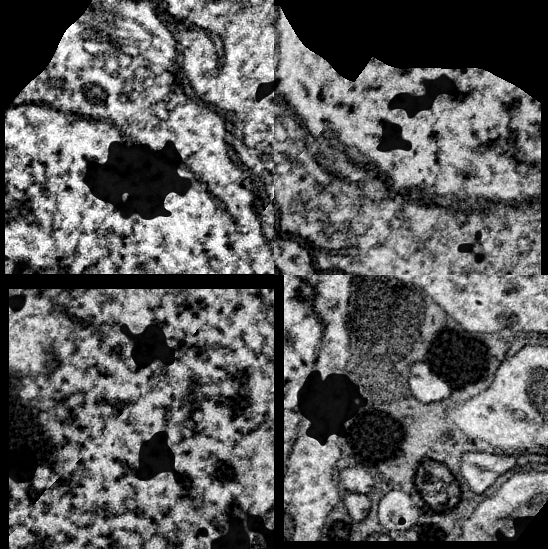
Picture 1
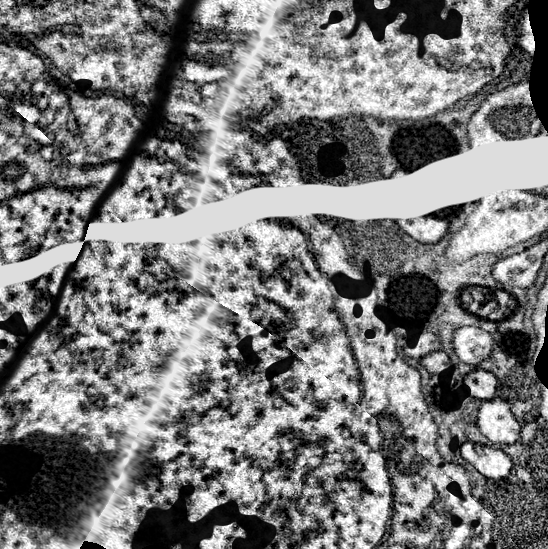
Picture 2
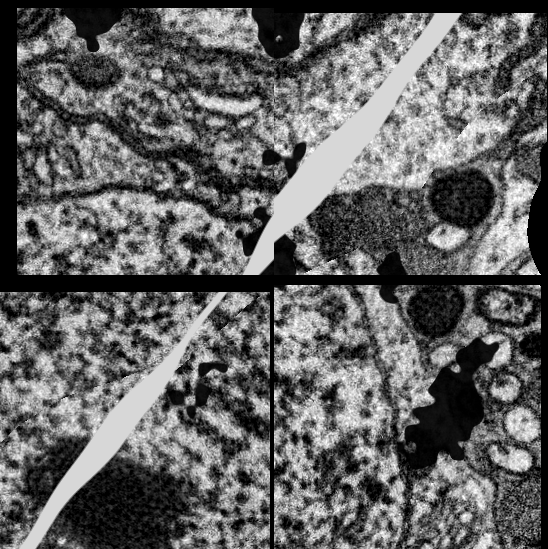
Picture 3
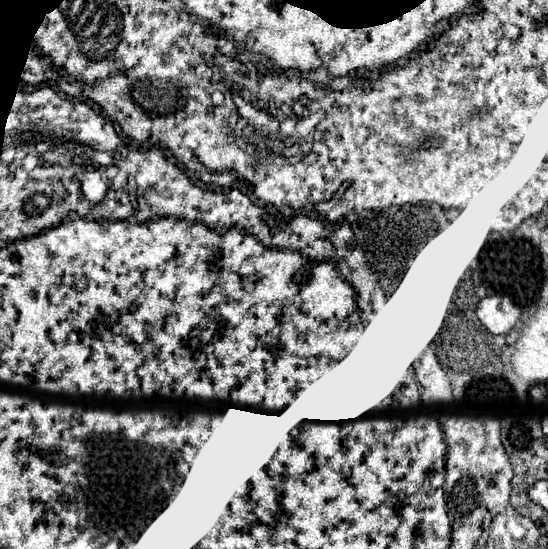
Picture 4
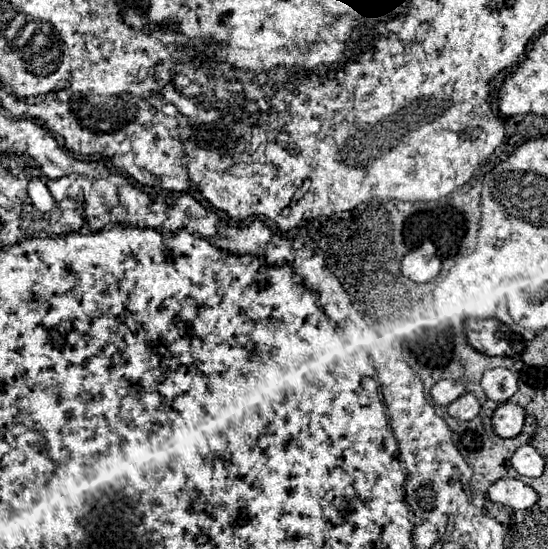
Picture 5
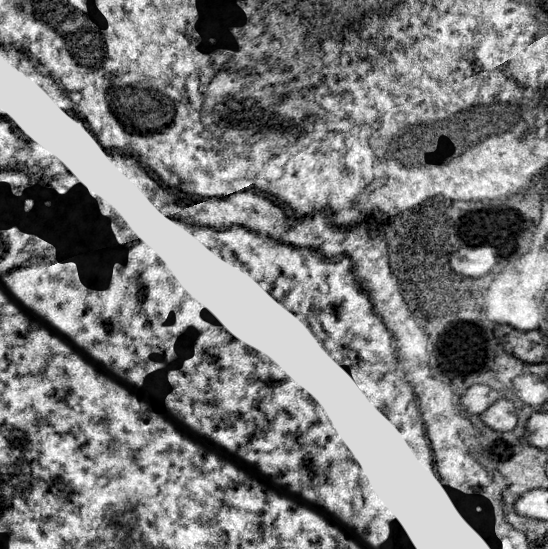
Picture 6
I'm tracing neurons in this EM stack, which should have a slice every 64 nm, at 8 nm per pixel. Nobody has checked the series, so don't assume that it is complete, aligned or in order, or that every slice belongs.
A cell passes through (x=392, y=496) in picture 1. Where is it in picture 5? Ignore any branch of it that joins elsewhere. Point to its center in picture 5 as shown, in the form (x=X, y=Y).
(x=500, y=385)

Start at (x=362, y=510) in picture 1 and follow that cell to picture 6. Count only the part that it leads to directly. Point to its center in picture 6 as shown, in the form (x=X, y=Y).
(x=500, y=416)

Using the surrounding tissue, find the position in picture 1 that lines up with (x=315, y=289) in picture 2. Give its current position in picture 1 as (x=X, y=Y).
(x=297, y=372)

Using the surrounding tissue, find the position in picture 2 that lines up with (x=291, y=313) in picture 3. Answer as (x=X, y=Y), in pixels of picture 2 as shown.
(x=261, y=296)

